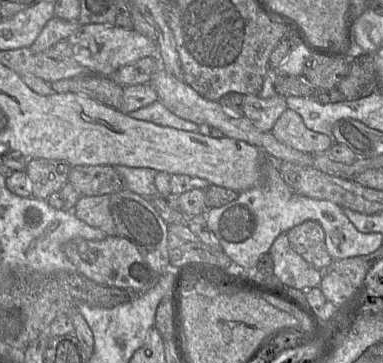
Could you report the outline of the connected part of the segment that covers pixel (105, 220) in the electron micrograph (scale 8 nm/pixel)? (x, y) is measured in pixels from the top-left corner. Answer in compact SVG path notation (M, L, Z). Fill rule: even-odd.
M81 196L74 213L89 226L98 228L107 236L118 236L117 228L110 210L110 196Z

